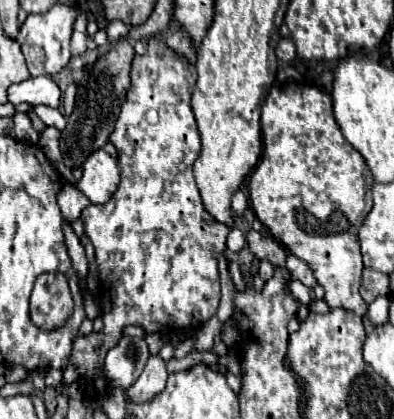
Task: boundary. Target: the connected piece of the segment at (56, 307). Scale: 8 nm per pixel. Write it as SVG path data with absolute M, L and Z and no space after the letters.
M61 273L40 274L30 294L30 320L40 330L60 328L73 312L73 299Z

